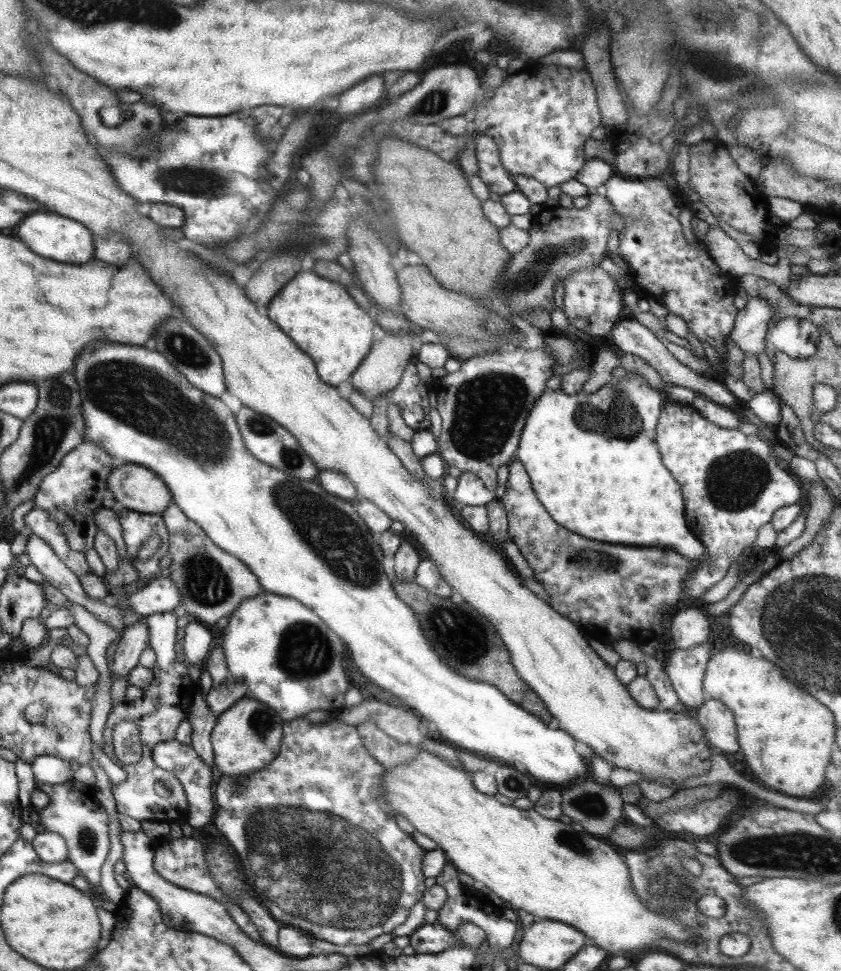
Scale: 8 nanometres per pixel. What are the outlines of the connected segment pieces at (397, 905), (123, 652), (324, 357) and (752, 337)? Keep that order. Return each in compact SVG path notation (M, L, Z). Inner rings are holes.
M303 716L282 721L282 737L277 756L267 766L259 770L254 770L253 773L247 773L237 777L222 775L215 786L214 792L211 792L210 766L207 766L198 757L198 754L190 745L181 744L181 742L177 742L174 738L157 742L151 749L151 759L157 768L171 772L181 783L186 801L188 802L188 812L185 822L189 826L201 828L201 826L209 824L209 820L213 816L213 824L217 826L217 830L227 838L227 842L237 852L237 858L239 858L239 864L241 864L241 872L243 872L243 878L241 880L245 884L247 894L256 900L257 898L261 898L258 901L264 903L265 910L277 920L277 923L281 922L281 926L295 926L297 930L305 930L305 935L310 937L315 936L319 940L325 940L325 942L331 942L331 944L337 944L337 946L345 946L345 944L359 946L359 944L369 943L372 938L379 936L379 934L390 933L395 927L398 927L406 919L409 911L414 906L417 906L417 902L423 896L426 887L423 885L424 876L421 872L421 863L426 850L415 843L410 836L403 834L395 824L394 812L390 809L390 804L378 795L378 792L380 792L380 778L378 775L384 773L384 767L362 745L362 740L357 729L353 726L345 725L340 719L332 718L326 723L312 723ZM281 822L283 822L283 830L275 830Z
M141 616L133 626L125 627L118 638L113 659L108 664L110 681L112 681L112 674L126 678L129 670L138 664L137 658L147 644L147 624L145 624L145 617Z
M299 272L295 274L293 280L289 280L269 302L266 308L269 320L272 320L283 330L305 354L311 356L315 364L317 376L329 386L335 387L341 382L350 378L350 374L360 365L369 354L369 347L376 337L376 327L373 317L369 316L357 303L352 299L344 286L339 283L319 278L313 272Z
M748 297L742 309L737 311L729 340L745 355L758 355L764 352L767 342L765 335L767 322L771 318L774 308L764 298Z

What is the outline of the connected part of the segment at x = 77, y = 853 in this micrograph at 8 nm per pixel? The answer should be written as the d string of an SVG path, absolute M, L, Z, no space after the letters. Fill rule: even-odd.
M72 779L54 785L40 783L37 788L45 792L48 798L47 805L37 811L41 826L47 832L53 832L63 838L68 850L68 861L93 889L97 889L100 866L108 855L110 845L106 810L96 801L92 787Z

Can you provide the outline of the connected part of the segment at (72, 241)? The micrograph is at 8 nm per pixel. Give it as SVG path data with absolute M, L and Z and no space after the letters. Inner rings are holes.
M29 214L25 222L17 228L17 238L25 242L27 246L33 246L32 250L37 250L43 258L51 258L55 262L63 264L79 265L89 262L94 258L94 244L92 234L80 223L69 218L58 216L57 214Z

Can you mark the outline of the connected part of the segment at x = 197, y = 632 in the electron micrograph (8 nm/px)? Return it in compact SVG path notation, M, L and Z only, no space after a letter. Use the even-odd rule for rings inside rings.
M191 622L184 628L182 649L187 664L201 667L212 647L211 634L198 622Z

